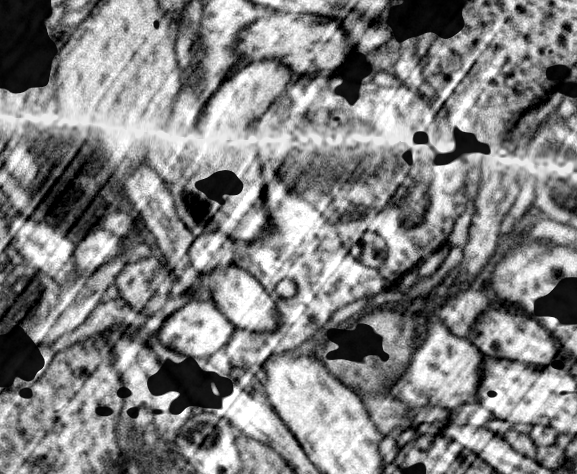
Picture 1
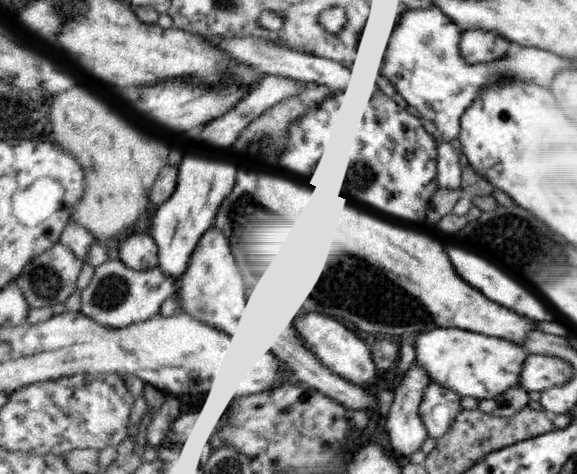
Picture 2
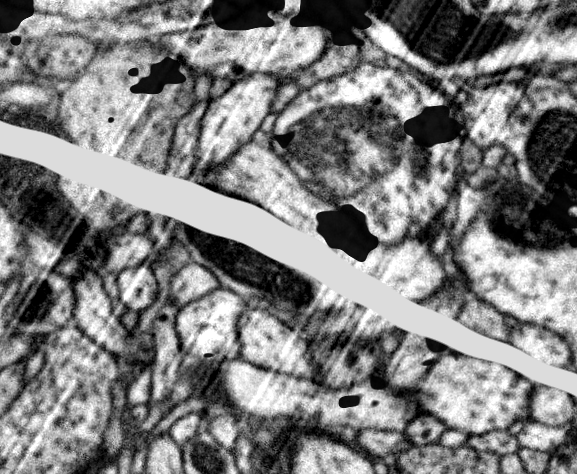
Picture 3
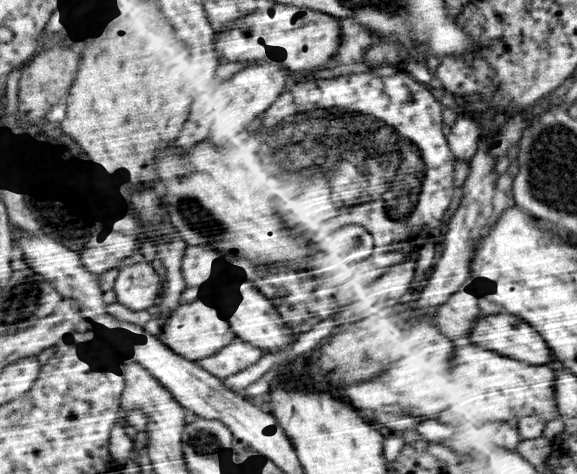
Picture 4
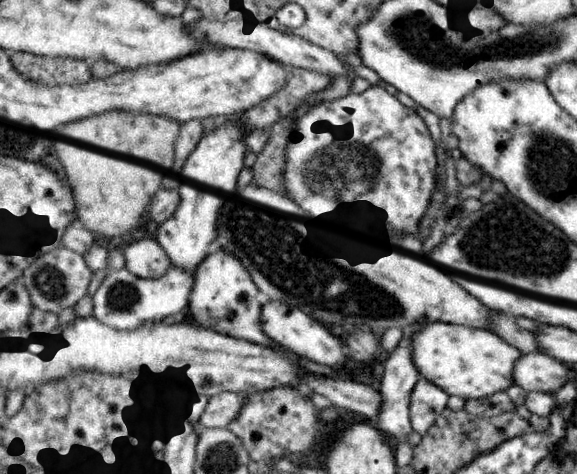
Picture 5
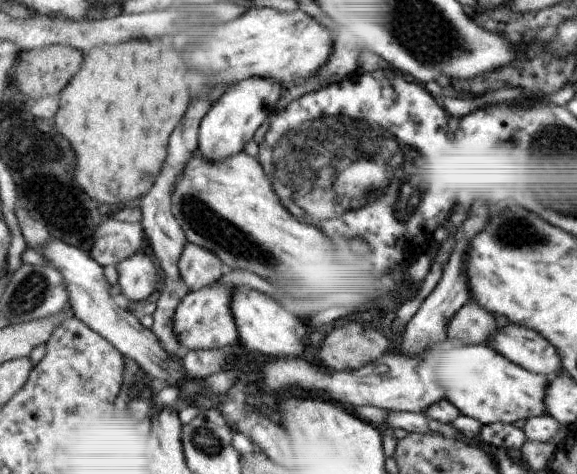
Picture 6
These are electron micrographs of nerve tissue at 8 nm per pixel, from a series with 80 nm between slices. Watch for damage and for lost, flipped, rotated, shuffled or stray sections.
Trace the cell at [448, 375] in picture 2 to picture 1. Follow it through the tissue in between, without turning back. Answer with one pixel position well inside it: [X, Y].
[549, 395]

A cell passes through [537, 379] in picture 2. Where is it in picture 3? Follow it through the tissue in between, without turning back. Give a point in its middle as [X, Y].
[555, 406]

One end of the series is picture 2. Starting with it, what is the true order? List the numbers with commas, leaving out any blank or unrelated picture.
2, 5, 3, 6, 4, 1

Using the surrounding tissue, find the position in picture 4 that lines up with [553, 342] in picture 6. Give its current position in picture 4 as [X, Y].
[549, 337]

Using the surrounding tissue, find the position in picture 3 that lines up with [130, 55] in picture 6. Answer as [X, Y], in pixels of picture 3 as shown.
[134, 47]

